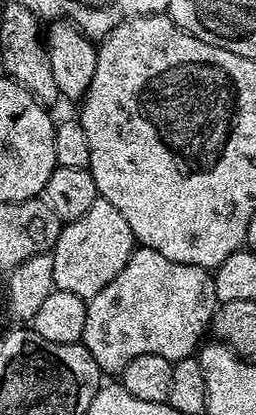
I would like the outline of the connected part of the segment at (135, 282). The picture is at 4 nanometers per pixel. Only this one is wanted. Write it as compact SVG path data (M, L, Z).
M136 247L129 263L125 263L125 267L87 301L81 343L104 374L122 374L124 367L133 363L137 355L161 355L174 363L182 357L192 356L200 348L203 332L208 332L216 308L215 279L208 270L189 263L173 263L173 259L165 259L158 251Z

